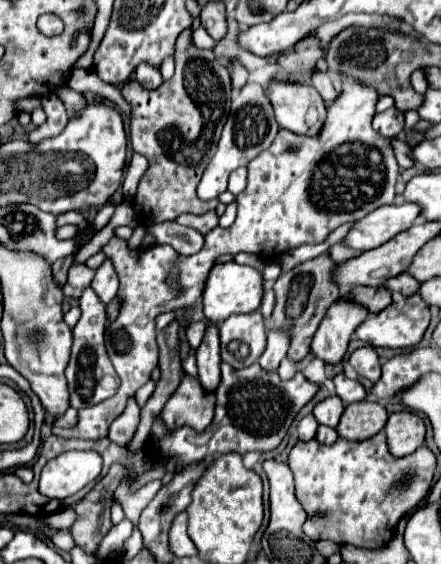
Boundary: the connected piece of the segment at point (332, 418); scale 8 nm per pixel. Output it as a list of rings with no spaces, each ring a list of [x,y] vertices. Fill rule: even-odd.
[[[331,396],[323,402],[319,402],[313,410],[313,416],[317,418],[317,422],[331,426],[331,428],[337,428],[341,414],[343,414],[343,402],[339,396]]]

